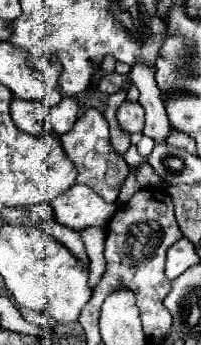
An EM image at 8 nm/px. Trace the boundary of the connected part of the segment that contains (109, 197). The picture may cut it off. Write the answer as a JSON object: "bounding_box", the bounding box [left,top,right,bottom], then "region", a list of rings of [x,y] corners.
{"bounding_box":[61,109,129,203],"region":[[[85,109],[83,115],[79,115],[79,119],[75,121],[73,129],[61,135],[61,145],[77,167],[77,183],[91,187],[99,197],[103,197],[109,203],[115,203],[119,189],[129,173],[129,165],[111,147],[109,125],[107,125],[105,117],[97,109]]]}

